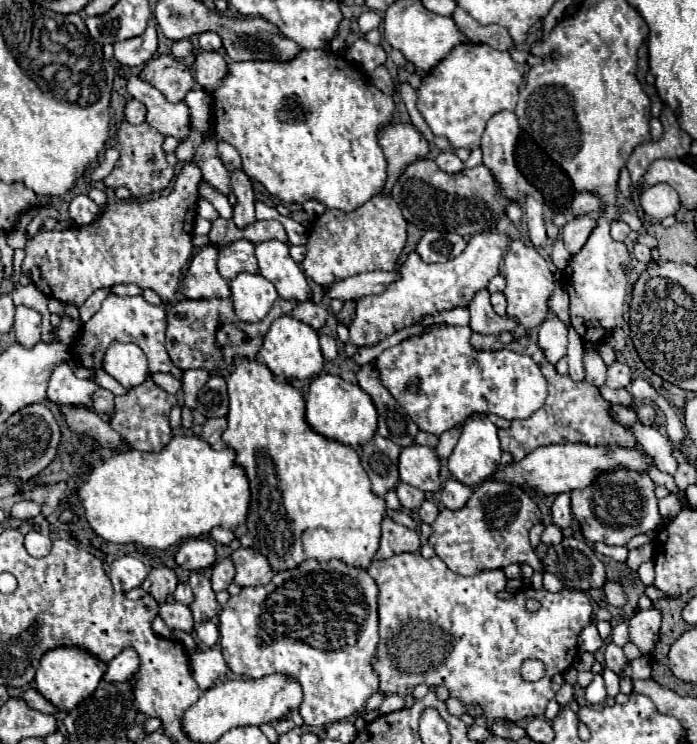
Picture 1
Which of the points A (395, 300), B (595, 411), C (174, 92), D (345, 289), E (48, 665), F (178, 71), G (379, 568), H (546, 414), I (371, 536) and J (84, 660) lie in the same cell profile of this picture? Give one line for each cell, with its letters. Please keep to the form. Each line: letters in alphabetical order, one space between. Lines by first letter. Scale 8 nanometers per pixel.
A
B H
C F
D
E J
G
I

